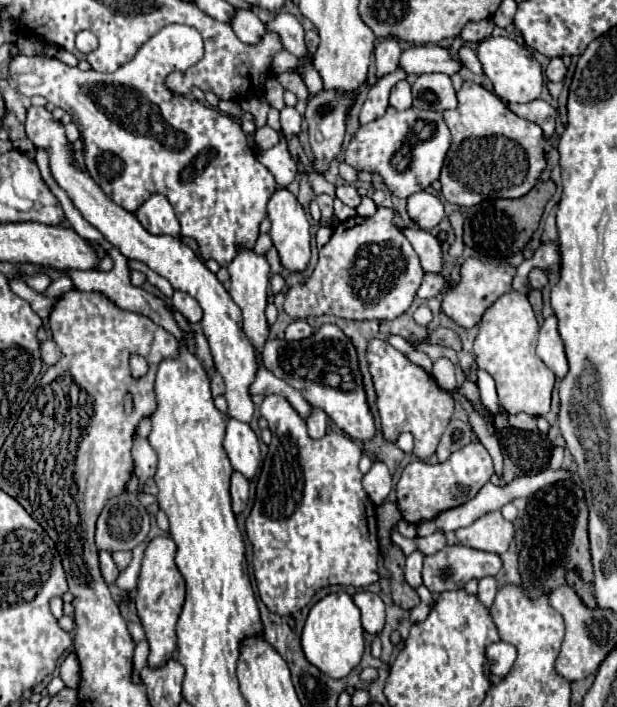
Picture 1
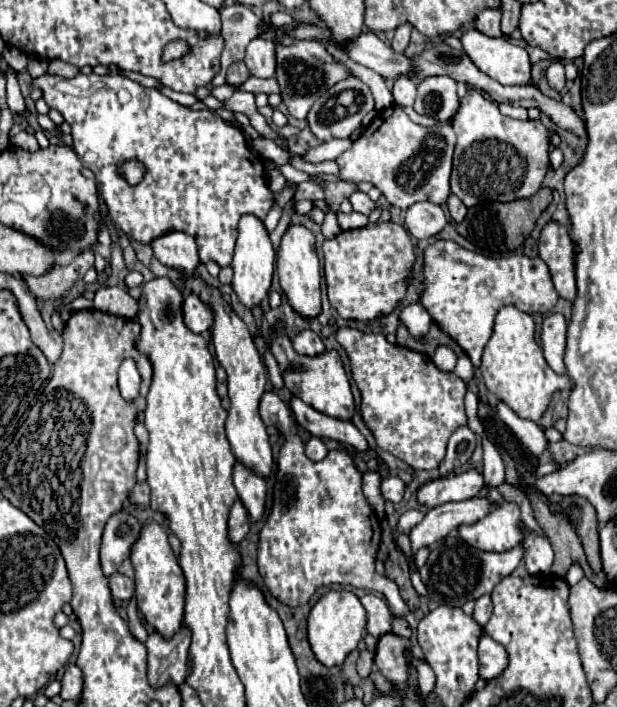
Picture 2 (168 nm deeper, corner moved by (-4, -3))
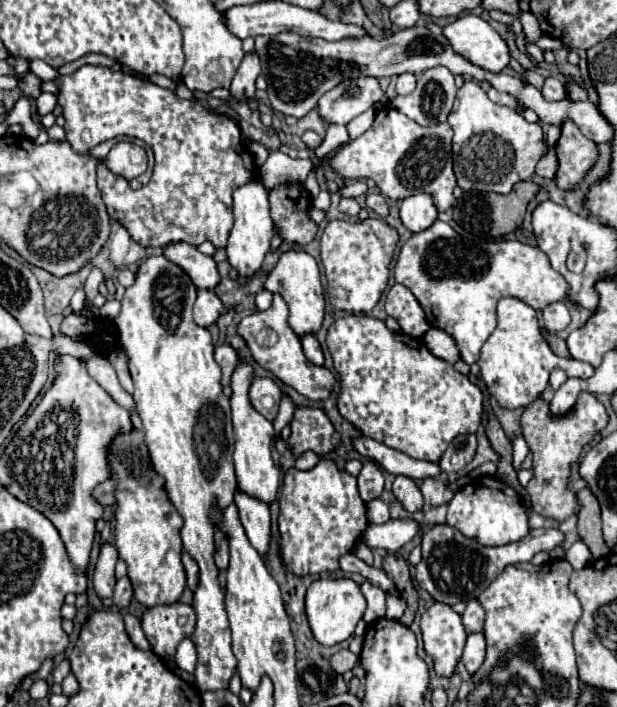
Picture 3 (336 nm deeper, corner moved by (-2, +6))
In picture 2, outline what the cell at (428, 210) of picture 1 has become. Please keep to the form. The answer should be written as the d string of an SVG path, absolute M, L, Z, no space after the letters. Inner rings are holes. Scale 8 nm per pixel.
M419 201L407 209L405 227L417 239L429 239L447 225L443 209L431 201Z

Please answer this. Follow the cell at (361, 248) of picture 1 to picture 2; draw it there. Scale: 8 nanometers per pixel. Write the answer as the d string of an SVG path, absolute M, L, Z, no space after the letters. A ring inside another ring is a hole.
M393 221L341 231L335 239L323 243L323 257L329 303L343 319L353 321L373 321L389 315L405 299L417 259L407 229Z

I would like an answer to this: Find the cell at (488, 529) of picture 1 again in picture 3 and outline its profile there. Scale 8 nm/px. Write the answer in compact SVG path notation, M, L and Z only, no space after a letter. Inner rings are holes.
M491 476L471 480L455 492L447 508L447 524L455 526L467 538L477 540L481 546L505 546L525 538L529 532L527 514L519 494Z

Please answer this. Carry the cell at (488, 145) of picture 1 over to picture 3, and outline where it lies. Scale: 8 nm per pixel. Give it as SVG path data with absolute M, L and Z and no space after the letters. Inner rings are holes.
M467 80L455 98L453 110L449 112L449 126L453 128L453 168L457 176L457 184L463 190L481 190L481 192L499 192L509 194L515 182L529 180L535 172L537 162L545 156L547 144L543 140L543 130L539 124L529 124L515 108L499 106L491 102L485 90L477 84Z

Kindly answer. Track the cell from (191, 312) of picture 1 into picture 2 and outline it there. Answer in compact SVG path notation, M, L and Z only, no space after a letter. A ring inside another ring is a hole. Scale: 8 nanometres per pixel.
M193 293L183 299L183 319L185 319L187 327L195 333L207 331L213 323L211 309L205 303L201 303L201 299Z

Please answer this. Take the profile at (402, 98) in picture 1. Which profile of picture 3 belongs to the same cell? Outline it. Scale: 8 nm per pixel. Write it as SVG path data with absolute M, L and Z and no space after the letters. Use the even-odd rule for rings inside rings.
M401 74L397 78L397 94L411 94L415 90L415 82L413 74Z

